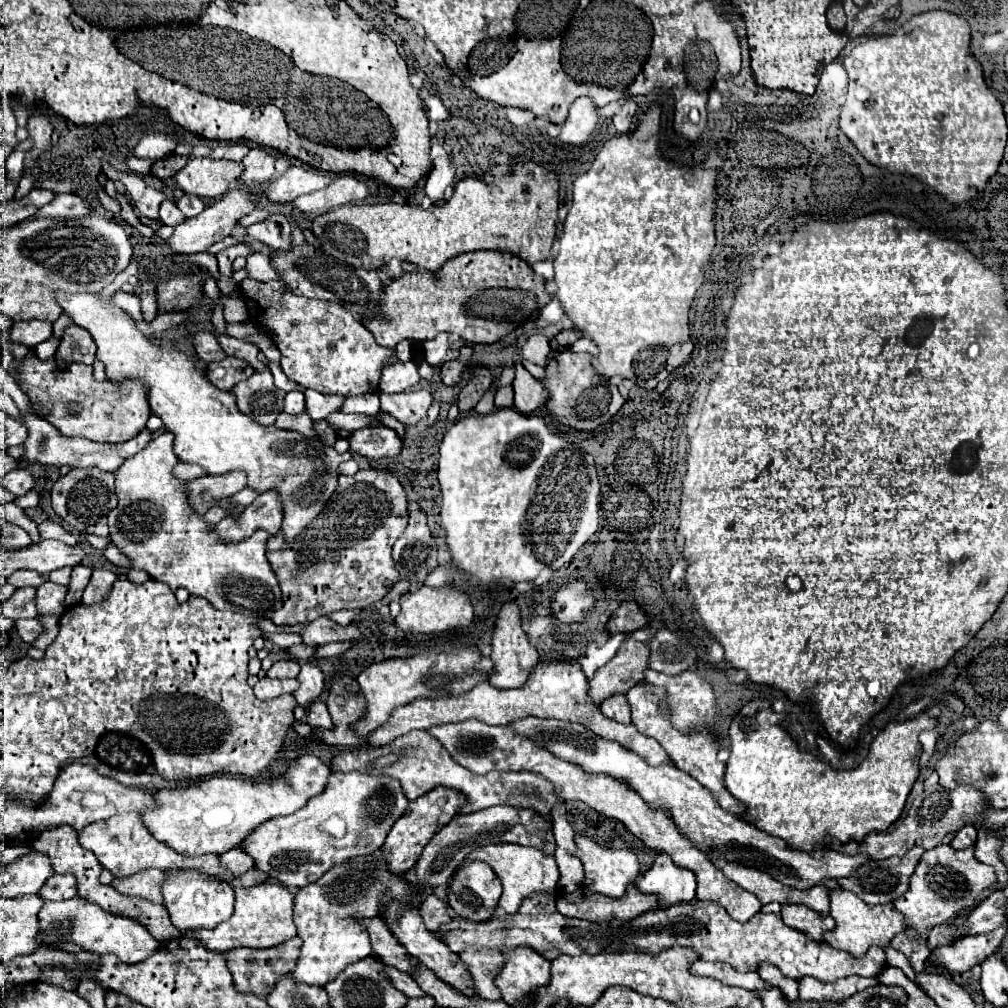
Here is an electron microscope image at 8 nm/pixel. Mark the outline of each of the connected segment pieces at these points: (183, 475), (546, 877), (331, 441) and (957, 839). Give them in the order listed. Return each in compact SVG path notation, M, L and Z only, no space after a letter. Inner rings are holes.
M181 463L181 465L175 467L173 475L175 475L175 479L179 479L179 481L189 481L189 479L195 479L195 477L205 475L205 471L203 471L201 467L197 467L197 465L185 465L185 463Z
M497 843L497 845L483 845L479 849L473 849L469 859L481 859L491 865L491 869L495 871L495 875L499 877L499 881L503 885L499 907L509 915L519 911L519 905L527 897L531 897L531 893L541 893L541 891L557 893L557 889L559 889L557 887L559 871L557 871L555 857L547 857L547 855L539 853L539 849L531 849L531 847L515 845L515 843Z
M315 421L315 433L317 433L317 437L319 437L325 445L335 445L335 441L337 441L335 429L333 429L333 427L327 427L325 421Z
M965 825L963 829L959 829L953 837L953 841L949 843L953 849L967 849L971 845L975 845L977 841L977 831L973 825Z

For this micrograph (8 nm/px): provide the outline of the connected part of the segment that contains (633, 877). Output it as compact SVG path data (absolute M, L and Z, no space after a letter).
M579 835L575 837L575 843L577 843L575 855L581 859L583 869L585 869L585 887L587 889L591 889L595 893L603 893L607 897L623 897L627 887L637 881L639 861L637 861L635 853L631 853L629 849L607 849L607 847L601 847L595 841L591 841L587 837L579 837Z

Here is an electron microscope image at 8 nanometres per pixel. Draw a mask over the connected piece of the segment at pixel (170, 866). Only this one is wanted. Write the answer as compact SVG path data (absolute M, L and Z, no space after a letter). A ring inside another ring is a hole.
M121 813L107 821L97 821L78 833L78 841L83 848L92 851L99 863L113 873L113 877L135 875L143 869L161 869L161 871L177 871L177 869L195 869L207 875L219 875L219 855L203 855L203 857L181 857L171 847L159 841L139 841L139 815L137 813Z

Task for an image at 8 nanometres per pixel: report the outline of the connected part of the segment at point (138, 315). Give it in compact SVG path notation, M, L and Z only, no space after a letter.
M117 291L117 293L113 295L113 301L115 301L121 309L125 309L135 321L143 321L141 301L139 301L137 295L127 295L127 293L123 293L123 291Z

